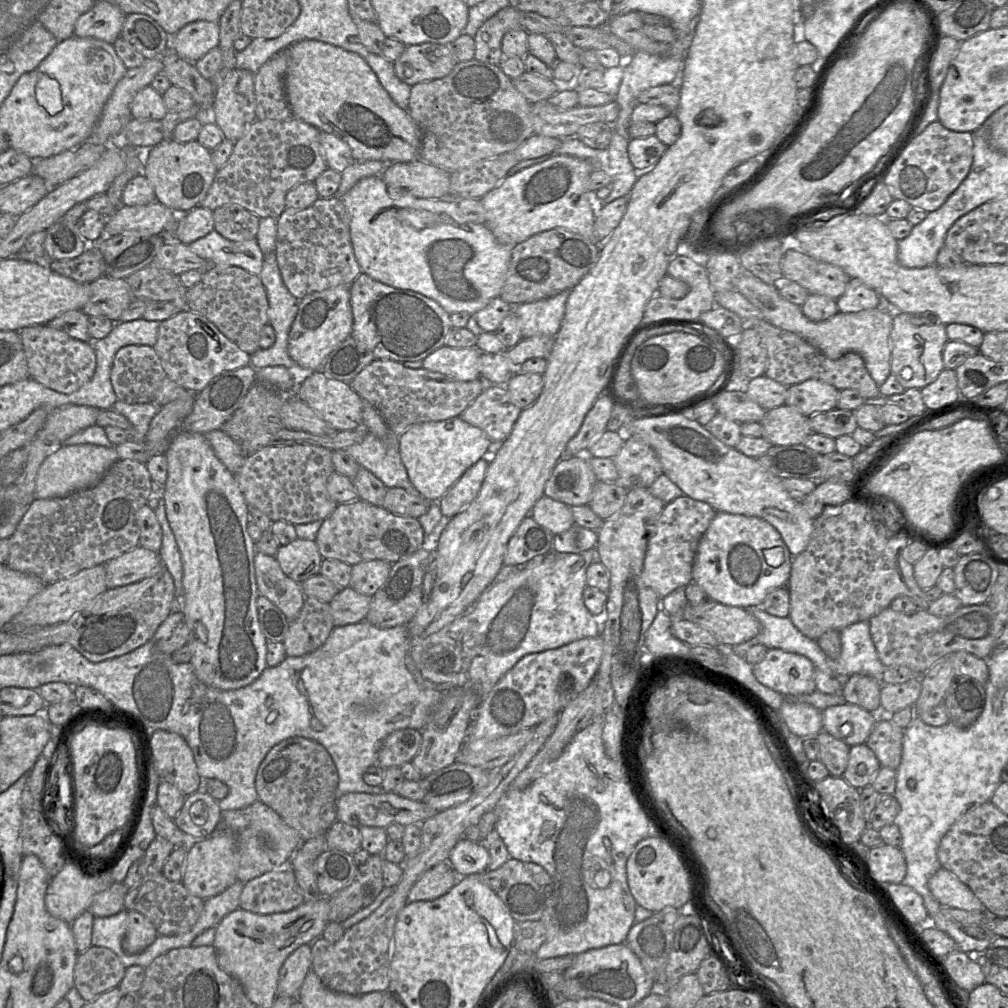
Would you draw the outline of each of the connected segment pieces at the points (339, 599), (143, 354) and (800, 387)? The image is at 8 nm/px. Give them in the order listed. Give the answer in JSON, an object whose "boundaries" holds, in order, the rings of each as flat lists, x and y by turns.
{"boundaries":[[[350,585,340,589,329,603,334,627,364,621,371,597,360,594]],[[128,345,116,353,110,377,118,400,138,404,152,402,167,374,152,346]],[[818,379,788,386,785,404,806,416,837,408,839,390]]]}

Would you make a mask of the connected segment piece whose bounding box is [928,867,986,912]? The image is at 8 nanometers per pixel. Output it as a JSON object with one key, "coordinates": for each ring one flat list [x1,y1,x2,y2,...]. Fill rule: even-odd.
{"coordinates":[[939,868,928,880,933,897,942,905,974,912,986,912,971,889,947,869]]}

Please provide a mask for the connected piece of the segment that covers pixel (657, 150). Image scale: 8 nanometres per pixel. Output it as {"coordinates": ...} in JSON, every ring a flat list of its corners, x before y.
{"coordinates":[[655,135,630,139,628,143,629,160,635,169,652,169,666,148,667,146]]}

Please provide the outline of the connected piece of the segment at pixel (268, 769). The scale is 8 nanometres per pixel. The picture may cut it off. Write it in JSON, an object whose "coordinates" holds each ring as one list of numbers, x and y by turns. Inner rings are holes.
{"coordinates":[[296,736,276,744,259,765,255,778,258,800,294,828,303,841,325,834,336,818,338,773,333,759,320,743]]}

